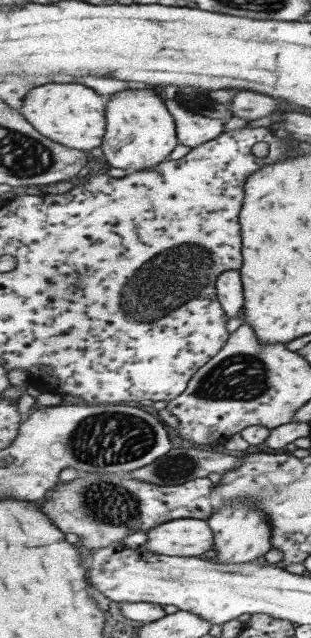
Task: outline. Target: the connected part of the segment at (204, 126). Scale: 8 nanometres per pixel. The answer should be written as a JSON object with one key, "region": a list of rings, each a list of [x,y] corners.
{"region":[[[165,100],[167,110],[172,111],[176,118],[177,136],[181,145],[195,148],[221,136],[225,130],[227,120],[209,118],[189,108],[183,108],[185,104],[177,100]]]}

